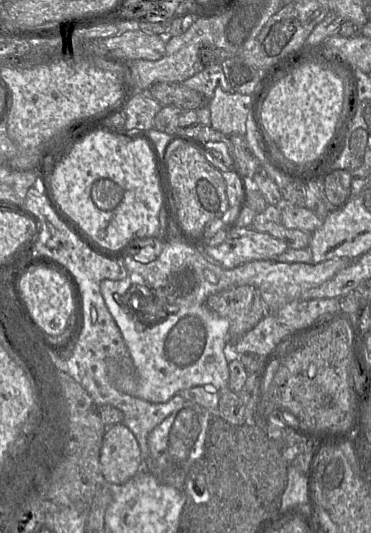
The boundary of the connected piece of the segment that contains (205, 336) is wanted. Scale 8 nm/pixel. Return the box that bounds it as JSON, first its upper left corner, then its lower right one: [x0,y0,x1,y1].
[100,275,230,403]

